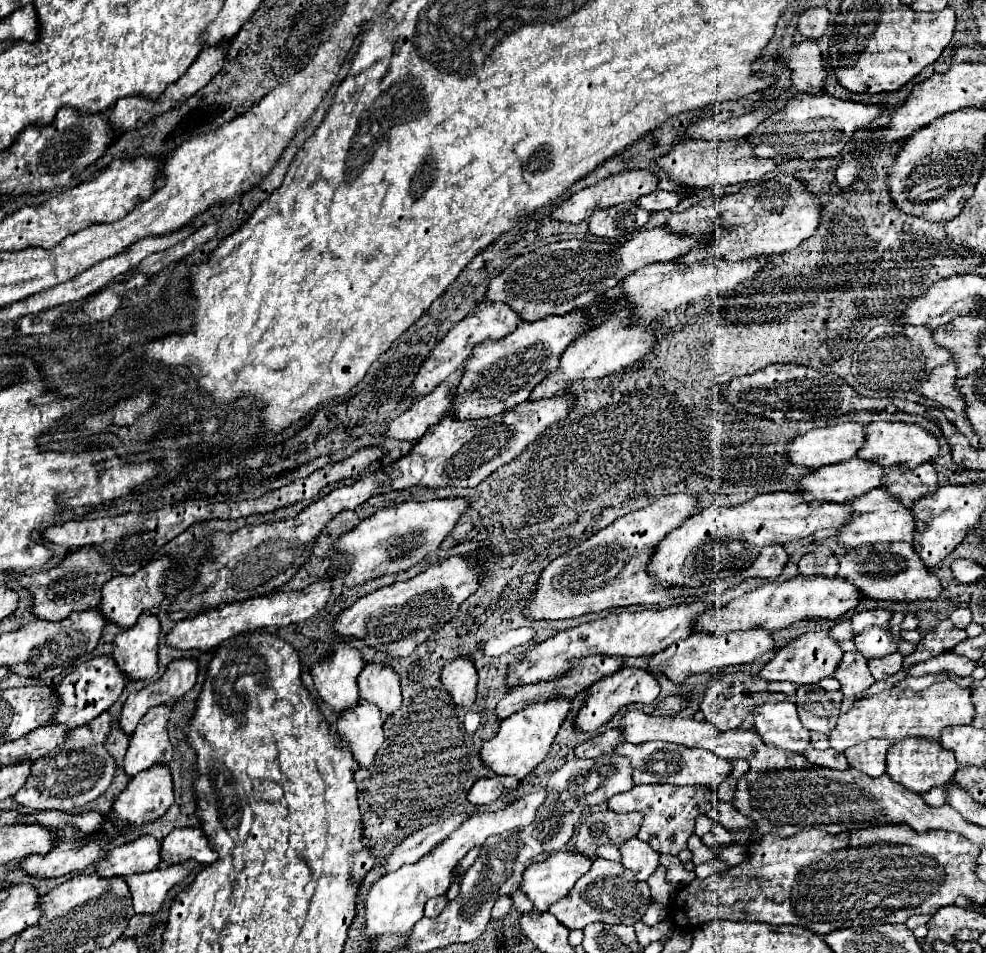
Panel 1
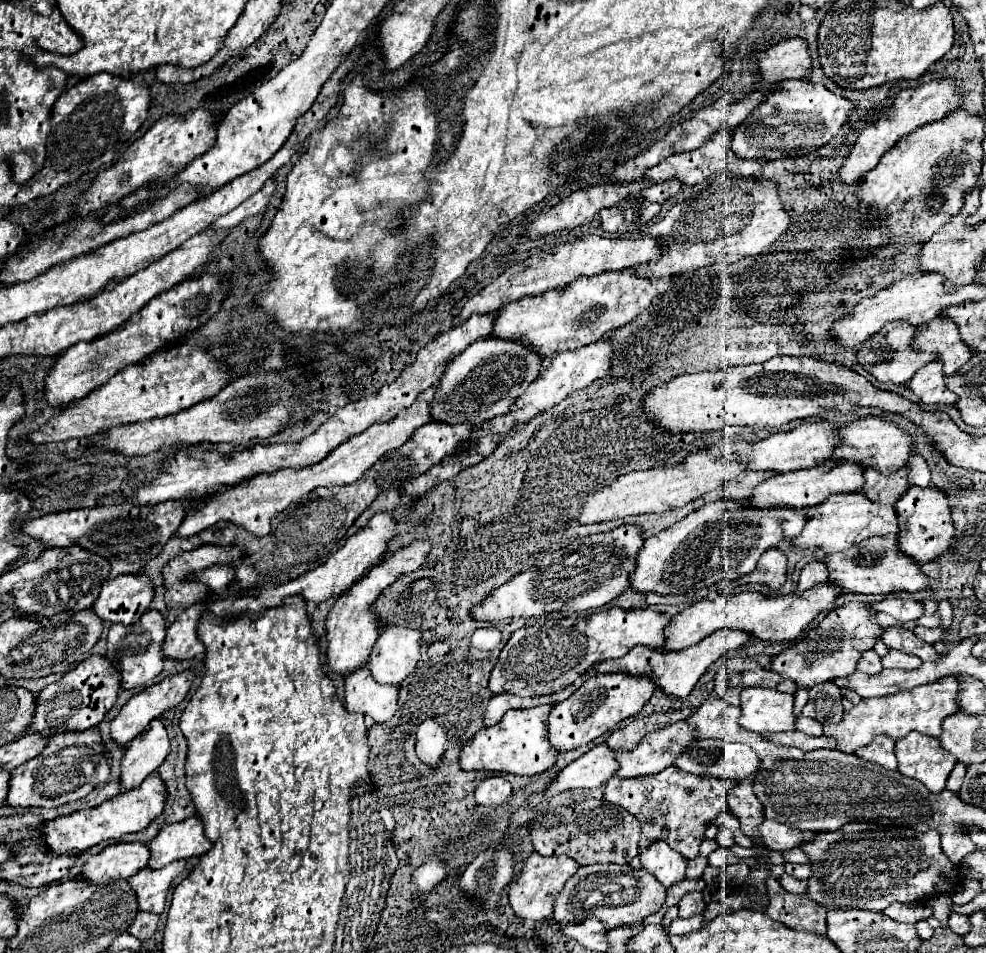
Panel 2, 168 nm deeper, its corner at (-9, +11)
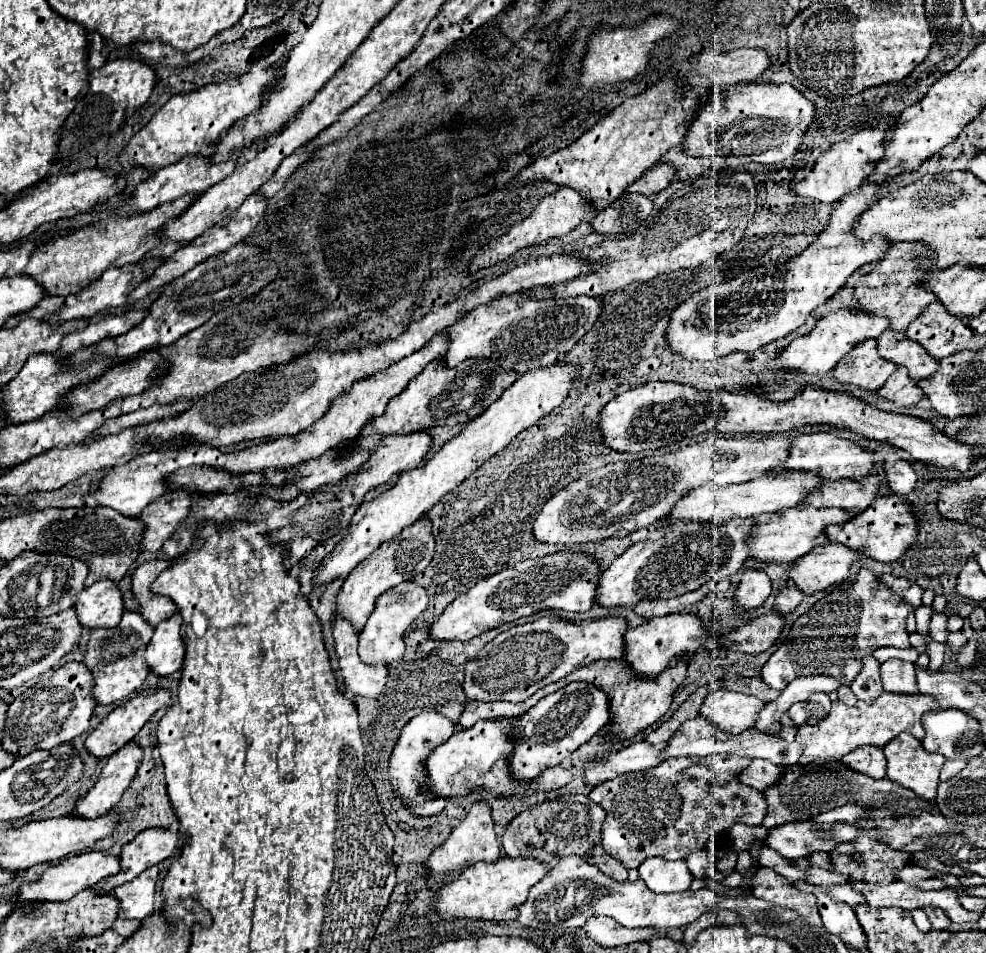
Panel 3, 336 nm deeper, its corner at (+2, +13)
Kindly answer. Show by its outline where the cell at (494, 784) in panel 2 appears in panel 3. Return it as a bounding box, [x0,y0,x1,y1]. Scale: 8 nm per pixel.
[423,801,501,889]

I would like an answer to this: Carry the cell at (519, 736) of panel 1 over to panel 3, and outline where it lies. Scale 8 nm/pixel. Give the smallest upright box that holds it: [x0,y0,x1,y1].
[421,719,573,799]

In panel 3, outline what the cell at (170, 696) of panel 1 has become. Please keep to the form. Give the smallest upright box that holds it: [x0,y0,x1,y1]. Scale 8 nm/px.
[85,689,171,759]

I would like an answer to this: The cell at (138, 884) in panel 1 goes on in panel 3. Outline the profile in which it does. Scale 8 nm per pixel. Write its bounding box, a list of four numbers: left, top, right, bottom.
[113,867,159,921]

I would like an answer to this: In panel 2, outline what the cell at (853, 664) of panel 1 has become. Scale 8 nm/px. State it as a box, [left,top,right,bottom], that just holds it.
[856,649,882,675]

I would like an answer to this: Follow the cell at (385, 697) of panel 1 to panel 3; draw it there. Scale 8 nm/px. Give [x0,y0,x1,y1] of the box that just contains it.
[359,581,429,665]

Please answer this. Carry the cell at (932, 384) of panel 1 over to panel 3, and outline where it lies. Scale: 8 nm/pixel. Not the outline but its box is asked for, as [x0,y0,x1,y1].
[877,367,923,407]

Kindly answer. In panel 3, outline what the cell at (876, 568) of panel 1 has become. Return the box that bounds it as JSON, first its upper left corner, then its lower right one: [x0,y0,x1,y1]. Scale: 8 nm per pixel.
[787,543,857,595]

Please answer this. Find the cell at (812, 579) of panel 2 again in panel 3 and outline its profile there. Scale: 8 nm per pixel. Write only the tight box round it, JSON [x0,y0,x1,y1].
[771,585,805,615]

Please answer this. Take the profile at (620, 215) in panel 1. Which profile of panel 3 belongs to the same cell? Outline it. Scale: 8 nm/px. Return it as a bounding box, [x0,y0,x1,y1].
[591,193,653,235]

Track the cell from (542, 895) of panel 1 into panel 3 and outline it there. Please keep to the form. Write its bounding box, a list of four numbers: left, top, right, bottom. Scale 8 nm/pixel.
[431,857,547,921]

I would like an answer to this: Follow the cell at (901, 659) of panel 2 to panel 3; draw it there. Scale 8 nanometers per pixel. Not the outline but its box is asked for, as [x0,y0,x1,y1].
[881,659,919,695]

